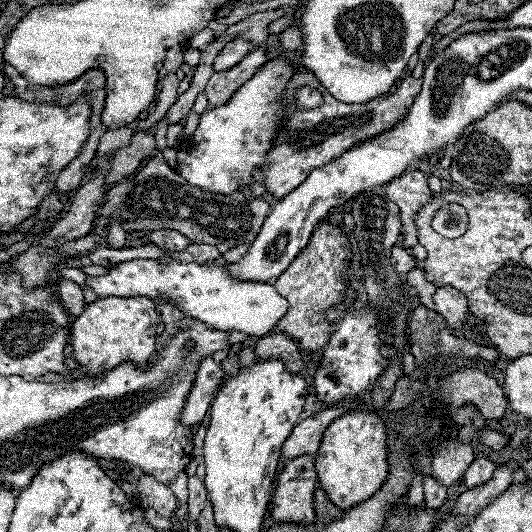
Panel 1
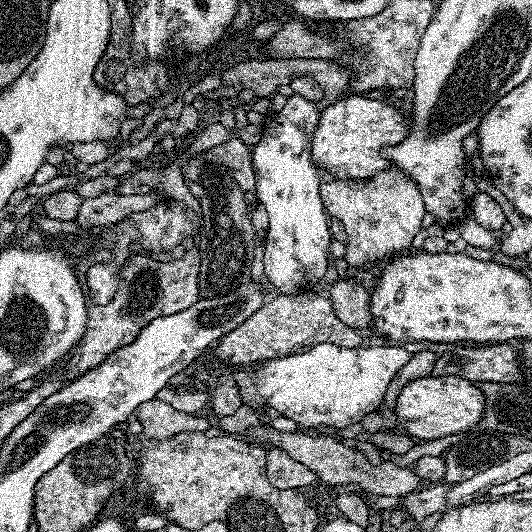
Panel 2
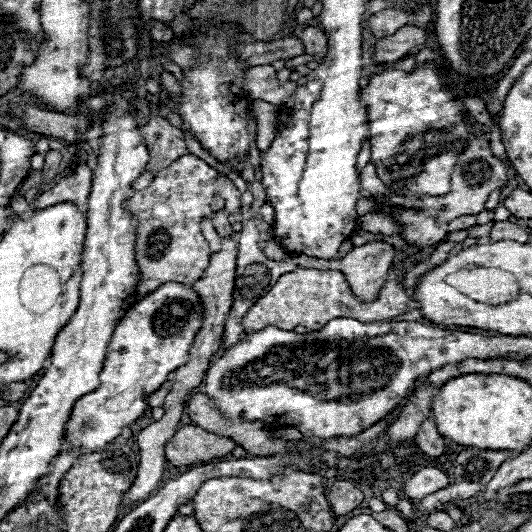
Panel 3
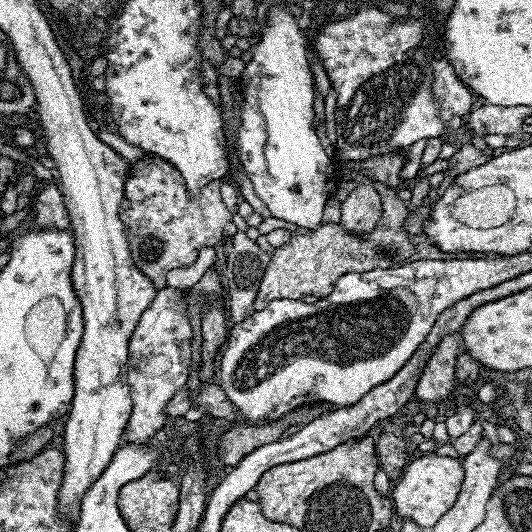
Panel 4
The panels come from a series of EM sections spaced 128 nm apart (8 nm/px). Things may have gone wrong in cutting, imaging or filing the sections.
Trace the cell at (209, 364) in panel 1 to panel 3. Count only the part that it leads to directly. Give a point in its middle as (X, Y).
(423, 220)

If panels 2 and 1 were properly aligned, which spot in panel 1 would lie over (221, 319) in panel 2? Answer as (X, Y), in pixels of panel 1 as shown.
(295, 232)

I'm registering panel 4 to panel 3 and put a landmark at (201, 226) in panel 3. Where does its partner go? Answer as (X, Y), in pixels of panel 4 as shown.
(182, 226)

